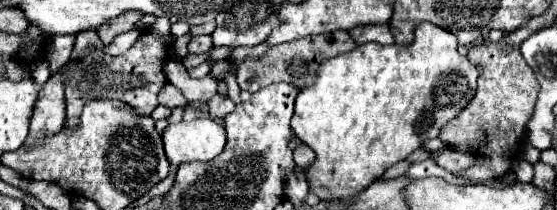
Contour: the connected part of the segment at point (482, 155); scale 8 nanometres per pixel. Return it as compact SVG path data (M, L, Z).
M489 41L473 45L467 53L467 59L481 69L477 93L469 105L441 129L439 139L449 149L475 155L477 161L465 171L455 173L455 177L463 177L473 185L479 185L501 179L511 171L511 165L517 159L519 151L515 147L525 145L525 131L529 119L533 117L539 85L533 71L519 53L519 47L503 49L499 43Z

